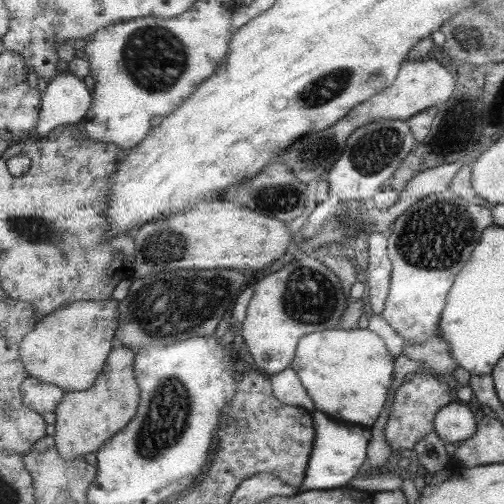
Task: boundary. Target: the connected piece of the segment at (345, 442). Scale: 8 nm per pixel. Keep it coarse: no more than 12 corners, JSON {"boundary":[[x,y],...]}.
{"boundary":[[311,413],[314,446],[297,487],[348,484],[365,460],[369,428]]}

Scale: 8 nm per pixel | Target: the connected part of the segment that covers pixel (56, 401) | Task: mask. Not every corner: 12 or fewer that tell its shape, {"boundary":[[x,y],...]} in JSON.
{"boundary":[[30,376],[23,401],[31,410],[56,412],[67,393],[55,383]]}

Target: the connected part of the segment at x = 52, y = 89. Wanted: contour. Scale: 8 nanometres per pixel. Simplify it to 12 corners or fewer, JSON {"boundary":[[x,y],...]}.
{"boundary":[[60,73],[42,94],[35,135],[78,124],[91,110],[92,90]]}

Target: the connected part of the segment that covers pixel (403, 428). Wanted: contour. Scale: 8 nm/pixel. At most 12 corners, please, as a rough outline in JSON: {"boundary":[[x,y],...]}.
{"boundary":[[418,370],[396,388],[383,436],[413,449],[451,403],[447,384]]}

